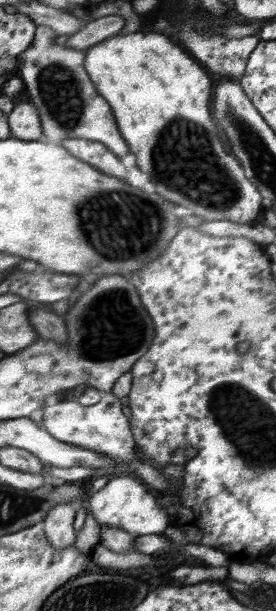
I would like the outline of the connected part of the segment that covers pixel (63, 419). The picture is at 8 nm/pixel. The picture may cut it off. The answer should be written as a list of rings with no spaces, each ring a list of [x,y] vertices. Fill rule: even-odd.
[[[103,392],[98,403],[83,406],[77,401],[53,400],[43,409],[44,429],[54,436],[58,441],[67,444],[80,446],[84,449],[103,454],[112,461],[118,461],[130,474],[133,474],[140,481],[147,482],[149,489],[153,492],[163,492],[166,490],[166,479],[158,469],[140,462],[134,447],[135,439],[132,435],[128,418],[122,412],[120,398],[112,392]]]

